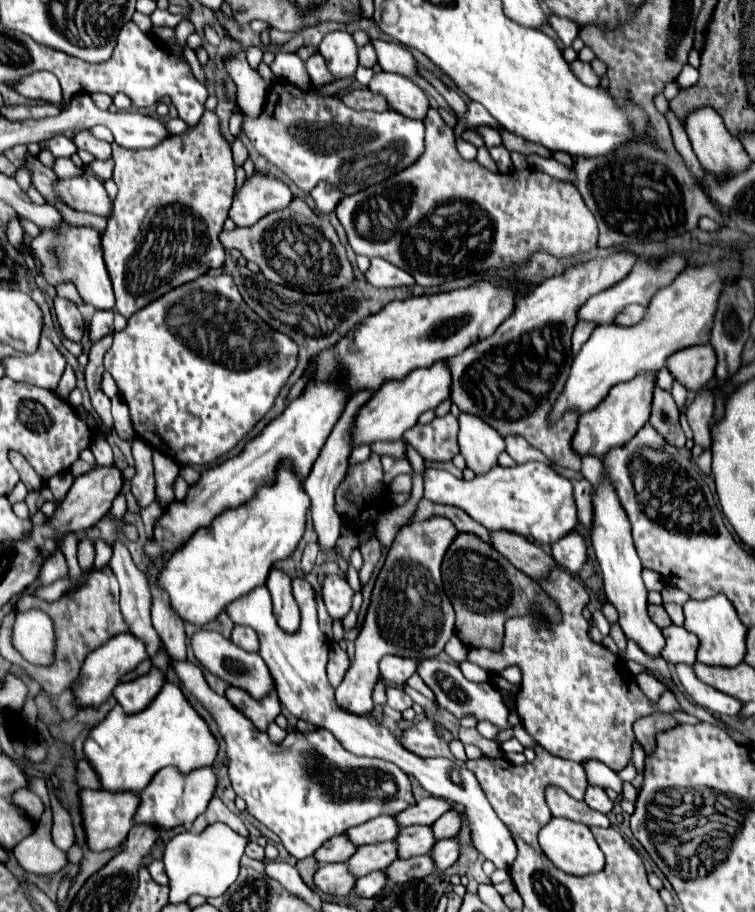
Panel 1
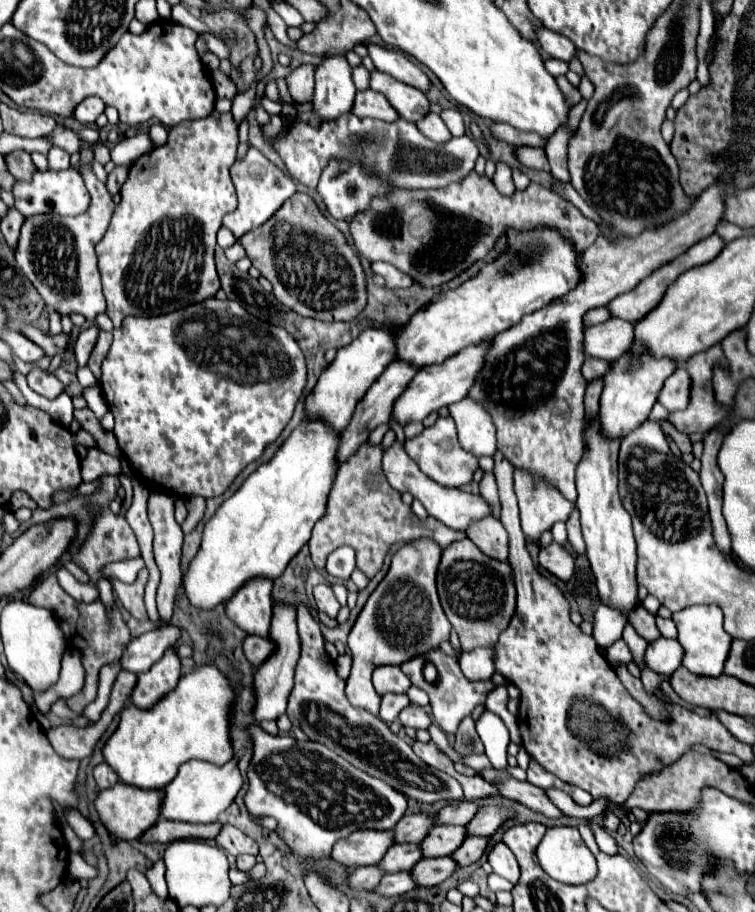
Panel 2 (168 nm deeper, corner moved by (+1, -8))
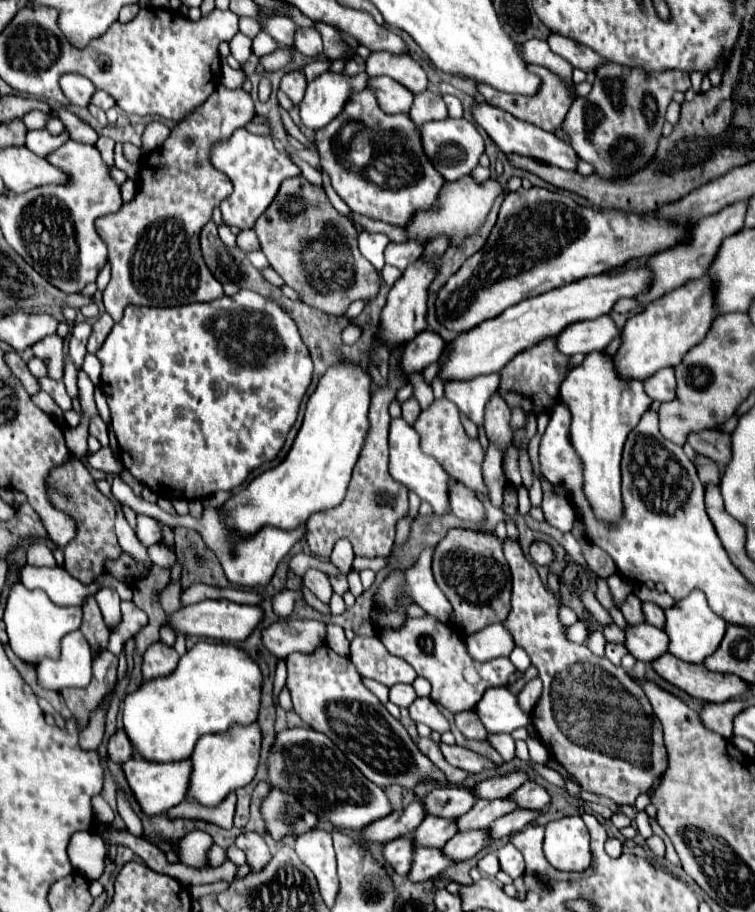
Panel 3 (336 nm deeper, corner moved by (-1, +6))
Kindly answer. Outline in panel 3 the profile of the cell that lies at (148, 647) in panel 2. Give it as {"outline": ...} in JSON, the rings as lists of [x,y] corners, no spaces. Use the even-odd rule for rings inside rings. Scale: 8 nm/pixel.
{"outline":[[[225,598],[203,600],[199,604],[185,606],[185,608],[177,610],[173,616],[167,618],[167,624],[171,624],[175,632],[207,636],[207,638],[215,638],[215,640],[223,640],[223,642],[241,642],[241,640],[245,640],[261,622],[263,622],[263,608],[261,606],[237,604],[237,602],[225,600]]]}

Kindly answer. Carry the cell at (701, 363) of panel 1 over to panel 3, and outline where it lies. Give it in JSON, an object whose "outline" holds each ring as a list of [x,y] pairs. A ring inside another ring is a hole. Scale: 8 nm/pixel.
{"outline":[[[663,368],[643,382],[645,394],[655,402],[669,402],[675,398],[675,372],[673,368]]]}

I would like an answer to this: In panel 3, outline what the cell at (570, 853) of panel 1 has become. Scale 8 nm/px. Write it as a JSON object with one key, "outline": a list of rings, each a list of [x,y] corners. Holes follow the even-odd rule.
{"outline":[[[579,816],[553,820],[545,826],[545,858],[563,872],[583,872],[591,864],[589,832]]]}

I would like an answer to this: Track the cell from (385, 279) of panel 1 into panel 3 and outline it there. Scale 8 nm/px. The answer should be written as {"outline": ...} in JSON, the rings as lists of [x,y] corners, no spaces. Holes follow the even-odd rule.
{"outline":[[[409,240],[409,242],[403,242],[403,244],[389,242],[387,248],[385,248],[385,262],[399,268],[399,270],[405,270],[421,254],[423,254],[423,244],[419,244],[415,240]]]}

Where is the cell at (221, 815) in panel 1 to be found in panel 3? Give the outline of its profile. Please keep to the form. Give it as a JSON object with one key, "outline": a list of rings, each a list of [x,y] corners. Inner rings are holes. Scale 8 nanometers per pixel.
{"outline":[[[245,832],[245,834],[237,836],[235,846],[245,852],[247,866],[251,868],[251,872],[261,872],[273,858],[265,840],[253,832]]]}

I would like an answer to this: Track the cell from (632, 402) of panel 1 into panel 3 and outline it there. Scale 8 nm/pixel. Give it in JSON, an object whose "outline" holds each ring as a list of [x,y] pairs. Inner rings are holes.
{"outline":[[[697,278],[663,294],[661,298],[649,302],[643,312],[631,316],[623,328],[623,346],[615,356],[615,364],[619,374],[645,380],[661,368],[681,364],[681,358],[697,346],[717,314],[713,314],[713,298],[709,298],[709,282],[705,278]]]}

